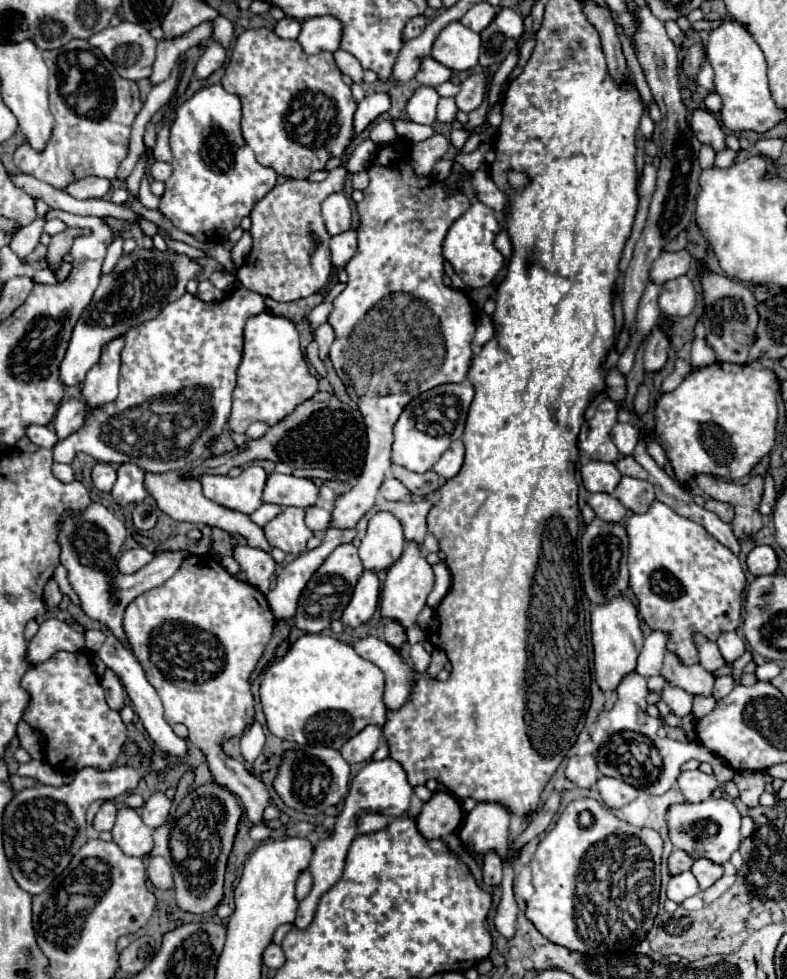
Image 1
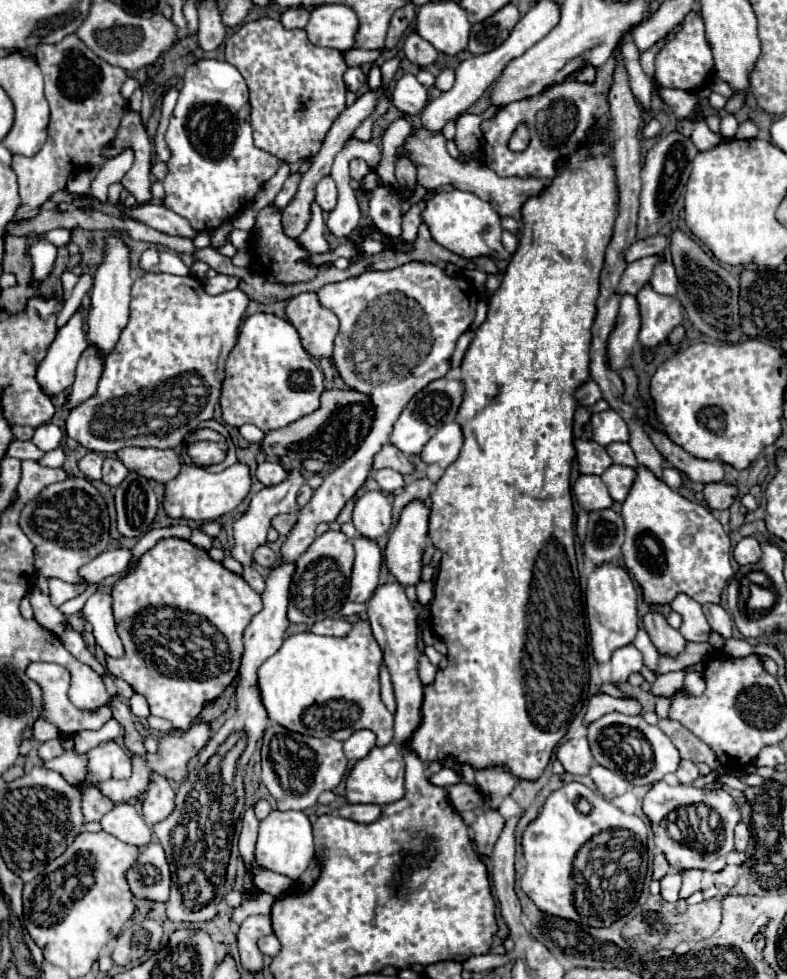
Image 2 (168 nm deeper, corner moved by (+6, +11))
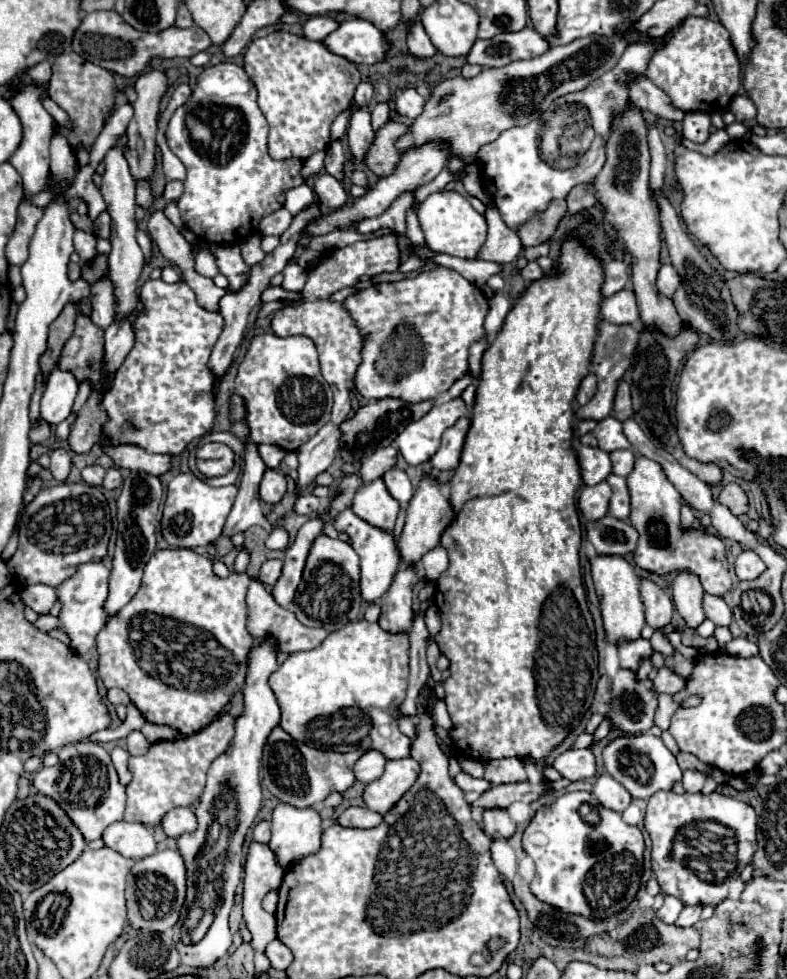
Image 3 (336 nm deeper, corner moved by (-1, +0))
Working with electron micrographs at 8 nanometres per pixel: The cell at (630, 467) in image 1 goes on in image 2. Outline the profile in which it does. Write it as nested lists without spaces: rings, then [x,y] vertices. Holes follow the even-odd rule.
[[[613,443],[607,447],[609,457],[613,459],[613,463],[617,465],[627,465],[627,467],[639,467],[629,443]]]

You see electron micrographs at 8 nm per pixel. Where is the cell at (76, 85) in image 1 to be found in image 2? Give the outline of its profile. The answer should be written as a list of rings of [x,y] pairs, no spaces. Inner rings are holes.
[[[75,33],[55,45],[41,43],[33,53],[45,77],[45,97],[51,107],[51,121],[49,137],[37,155],[13,155],[13,171],[17,173],[19,195],[23,199],[15,219],[37,215],[39,205],[43,205],[51,193],[65,189],[71,173],[101,167],[107,161],[103,149],[113,145],[121,117],[127,111],[127,101],[121,97],[121,85],[127,79],[125,69],[113,67],[97,57]]]

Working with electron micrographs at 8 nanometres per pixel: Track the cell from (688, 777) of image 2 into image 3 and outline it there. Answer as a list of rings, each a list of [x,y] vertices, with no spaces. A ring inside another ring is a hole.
[[[684,770],[682,772],[682,786],[686,792],[700,792],[706,782],[706,776],[698,770]]]

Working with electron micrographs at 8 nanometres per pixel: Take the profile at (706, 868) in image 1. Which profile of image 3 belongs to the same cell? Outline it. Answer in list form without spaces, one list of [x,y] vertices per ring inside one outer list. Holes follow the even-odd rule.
[[[688,906],[680,912],[680,918],[676,920],[676,926],[680,928],[688,928],[688,926],[696,926],[700,922],[700,912],[702,906]]]

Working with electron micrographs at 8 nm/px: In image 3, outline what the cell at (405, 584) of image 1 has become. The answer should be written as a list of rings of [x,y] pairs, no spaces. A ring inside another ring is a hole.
[[[428,474],[428,476],[422,476],[412,500],[408,502],[408,508],[406,508],[406,526],[404,526],[404,532],[398,540],[398,548],[400,548],[400,554],[402,554],[402,560],[406,564],[418,564],[420,558],[436,548],[440,544],[440,536],[442,532],[446,530],[446,526],[454,520],[454,510],[448,502],[448,498],[442,494],[442,488],[440,488],[440,482]]]

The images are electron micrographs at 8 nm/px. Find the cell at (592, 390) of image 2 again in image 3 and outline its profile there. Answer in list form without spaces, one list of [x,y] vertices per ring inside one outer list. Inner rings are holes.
[[[590,372],[590,374],[582,380],[582,384],[580,384],[580,388],[578,388],[578,394],[576,394],[576,400],[580,402],[580,406],[584,406],[584,404],[594,396],[594,392],[596,392],[596,376]]]

